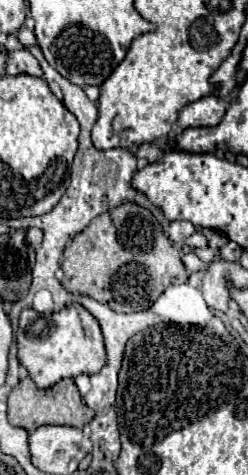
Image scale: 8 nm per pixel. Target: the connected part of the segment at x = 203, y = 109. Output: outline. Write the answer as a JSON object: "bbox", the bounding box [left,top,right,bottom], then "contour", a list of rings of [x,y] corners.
{"bbox":[178,94,228,130],"contour":[[[208,94],[180,110],[178,126],[182,130],[196,128],[196,126],[216,126],[224,116],[226,106],[228,106],[226,100],[222,100],[216,94]]]}

